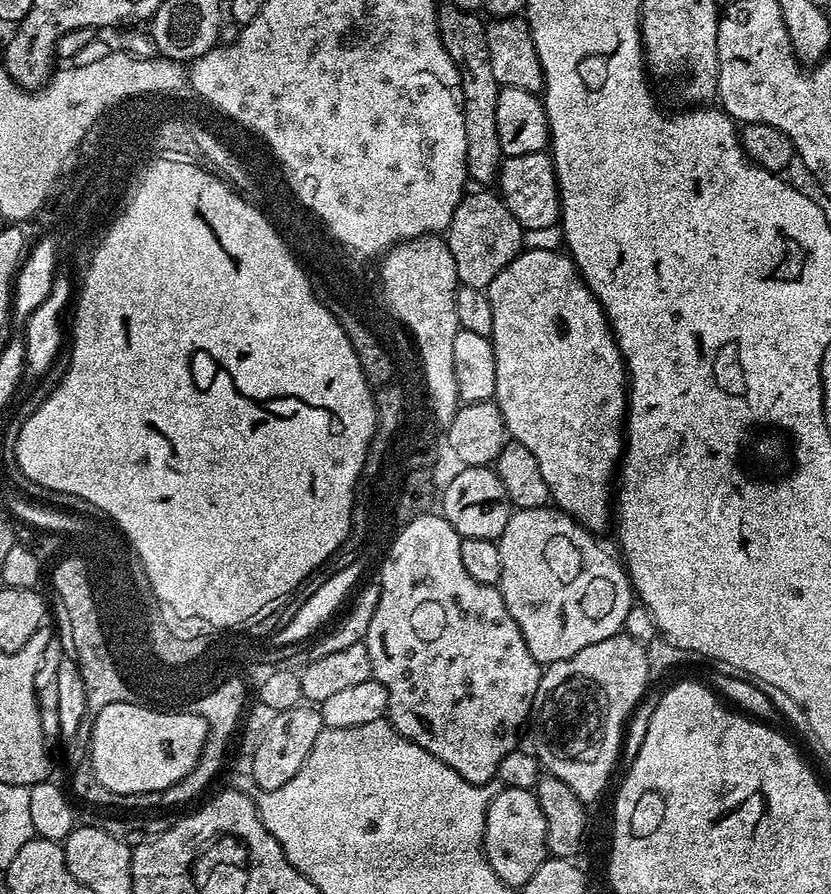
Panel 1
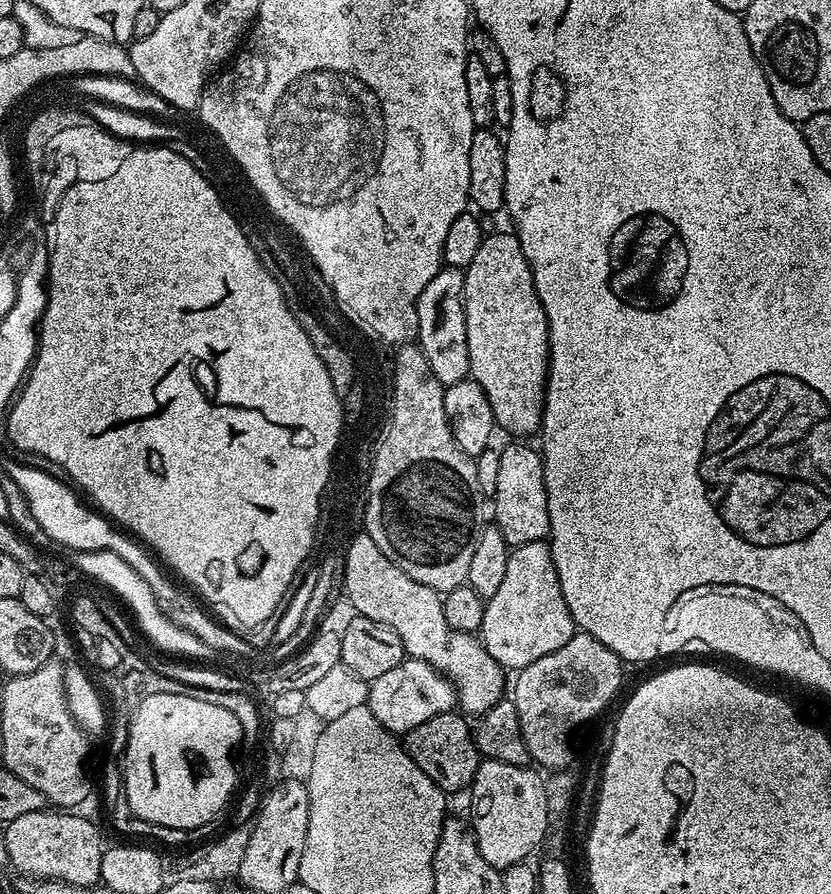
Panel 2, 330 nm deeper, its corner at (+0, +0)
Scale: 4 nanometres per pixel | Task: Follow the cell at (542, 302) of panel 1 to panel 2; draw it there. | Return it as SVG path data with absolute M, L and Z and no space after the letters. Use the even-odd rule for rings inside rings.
M489 231L485 235L482 246L478 246L478 254L474 254L474 262L470 262L470 266L464 269L464 313L466 314L466 342L470 350L468 371L471 379L476 380L478 386L482 386L486 398L490 398L490 410L494 410L497 429L503 430L505 428L512 435L509 437L512 438L528 438L531 432L532 435L539 433L540 423L544 417L544 393L548 387L548 319L546 318L546 310L536 293L534 278L526 254L522 254L522 246L511 231Z

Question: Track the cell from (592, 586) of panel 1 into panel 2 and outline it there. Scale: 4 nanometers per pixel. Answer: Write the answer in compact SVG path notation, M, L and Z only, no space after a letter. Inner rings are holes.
M539 540L511 549L502 583L493 596L487 597L478 633L478 639L490 658L505 670L519 670L566 646L577 630L566 606L566 598L562 598L551 547Z

